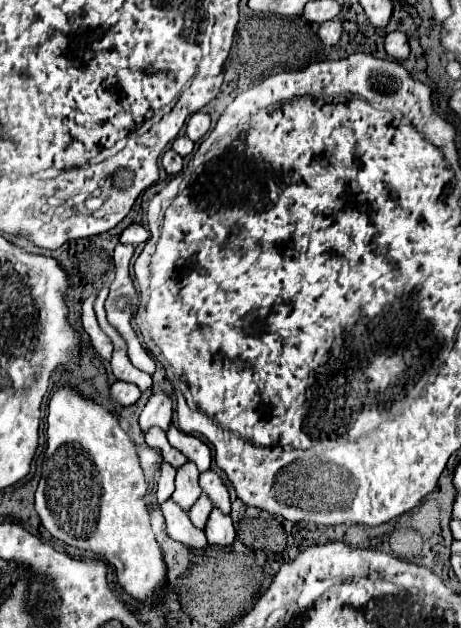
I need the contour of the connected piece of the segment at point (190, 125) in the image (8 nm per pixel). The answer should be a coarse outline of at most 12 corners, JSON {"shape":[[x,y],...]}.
{"shape":[[203,111],[187,121],[187,137],[199,141],[211,127],[209,115]]}

